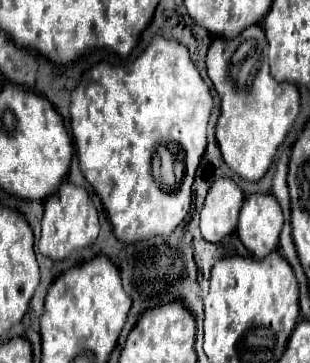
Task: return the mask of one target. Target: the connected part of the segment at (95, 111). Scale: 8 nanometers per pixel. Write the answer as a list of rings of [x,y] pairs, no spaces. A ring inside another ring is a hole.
[[[157,35],[149,47],[127,65],[115,67],[103,61],[83,73],[77,89],[71,95],[71,131],[81,171],[101,197],[113,225],[113,233],[119,241],[135,243],[157,235],[171,235],[177,225],[183,223],[193,199],[193,177],[207,145],[207,121],[211,109],[213,99],[209,87],[201,79],[189,49],[161,35]],[[167,141],[175,141],[185,149],[185,177],[181,191],[175,195],[167,195],[161,187],[157,187],[151,175],[151,157],[157,145]]]

